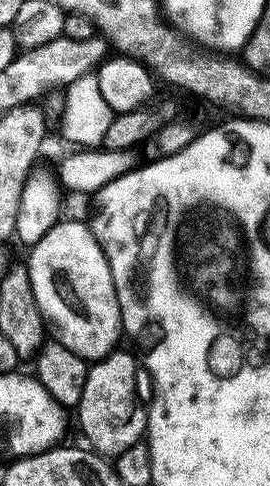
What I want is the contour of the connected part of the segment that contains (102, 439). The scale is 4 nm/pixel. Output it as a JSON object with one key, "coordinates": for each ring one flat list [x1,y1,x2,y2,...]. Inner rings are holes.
{"coordinates":[[115,351,110,353,107,357,102,357,98,361,93,362,87,368,86,371,86,382,84,383,84,395,80,399,80,403,76,406,76,413,78,413,78,425,80,428,80,433,84,436,87,436,88,439,91,440,91,445,93,448,93,452,107,458,113,459,115,457,119,457,124,451,128,451,128,447,132,447,137,443,137,441,143,440,144,434,147,432,148,429,148,409,147,406,144,404,142,405,142,401,138,398,138,369,140,373,140,365,134,362,134,357,130,353,121,353,121,351]]}

